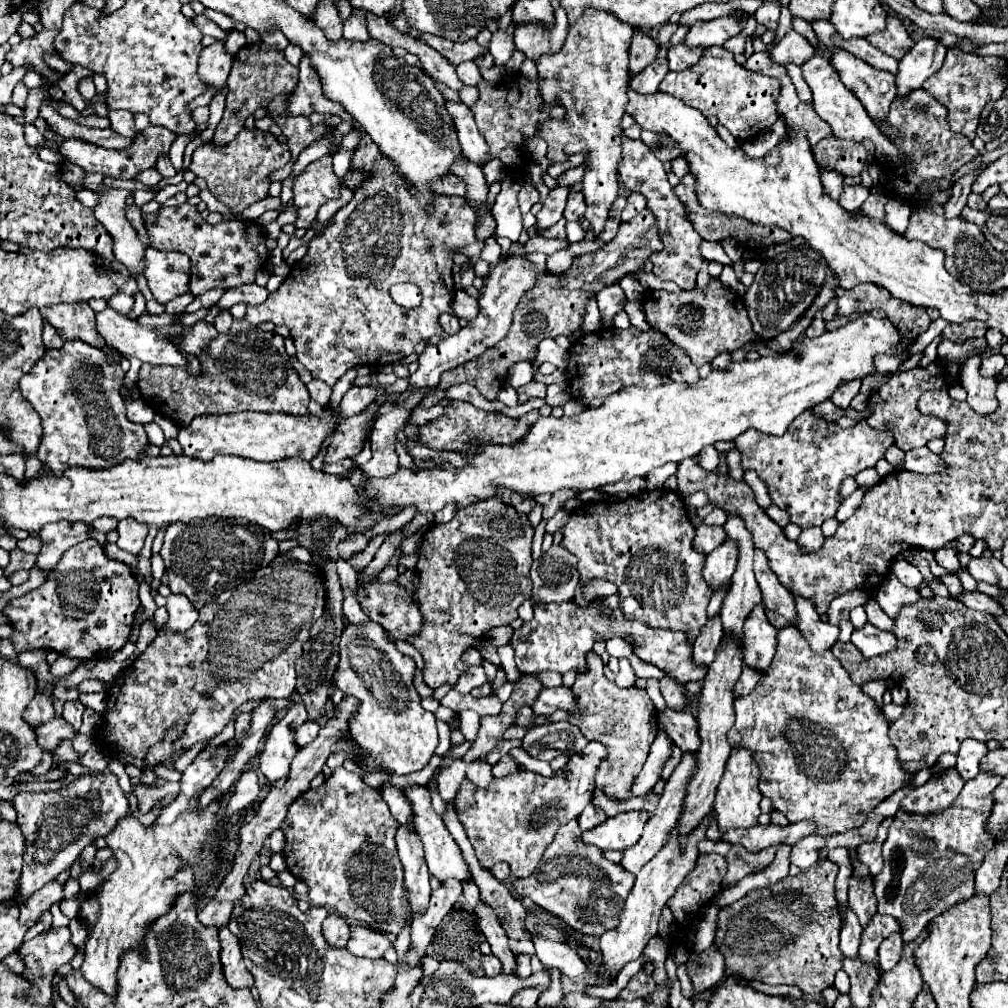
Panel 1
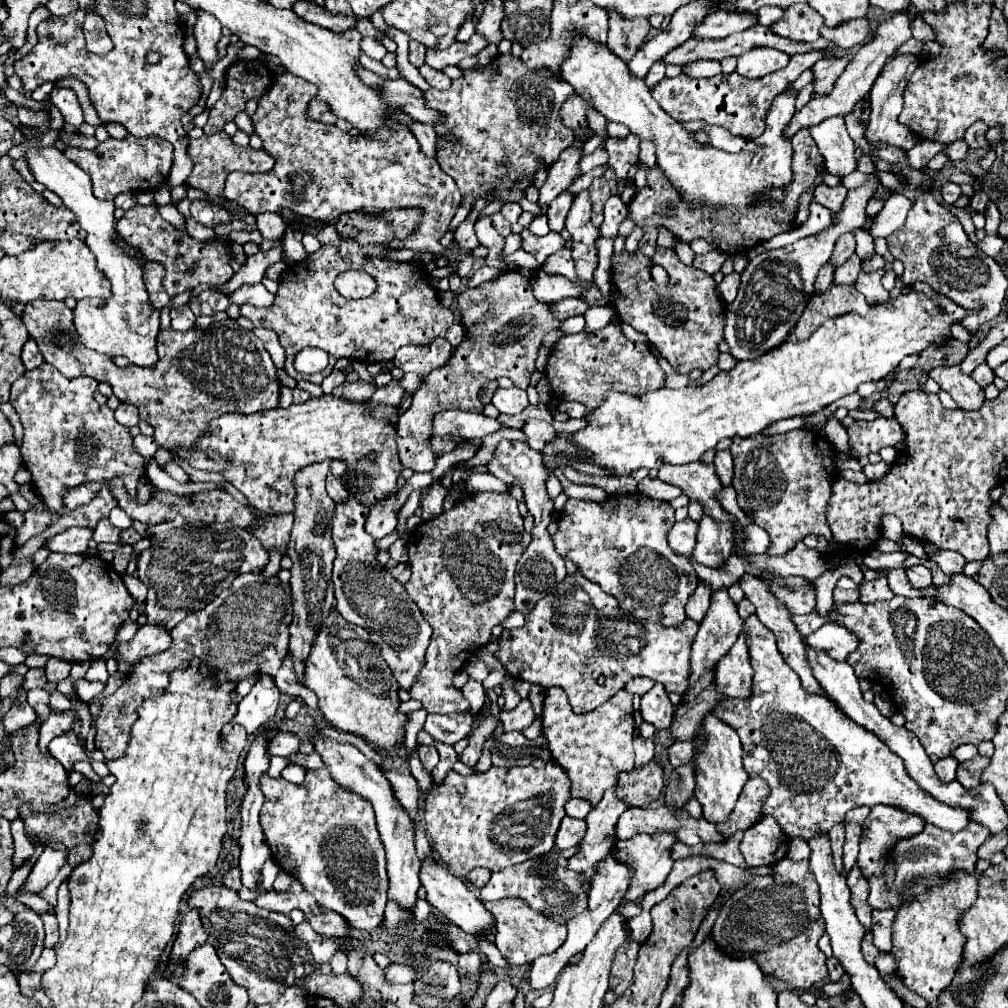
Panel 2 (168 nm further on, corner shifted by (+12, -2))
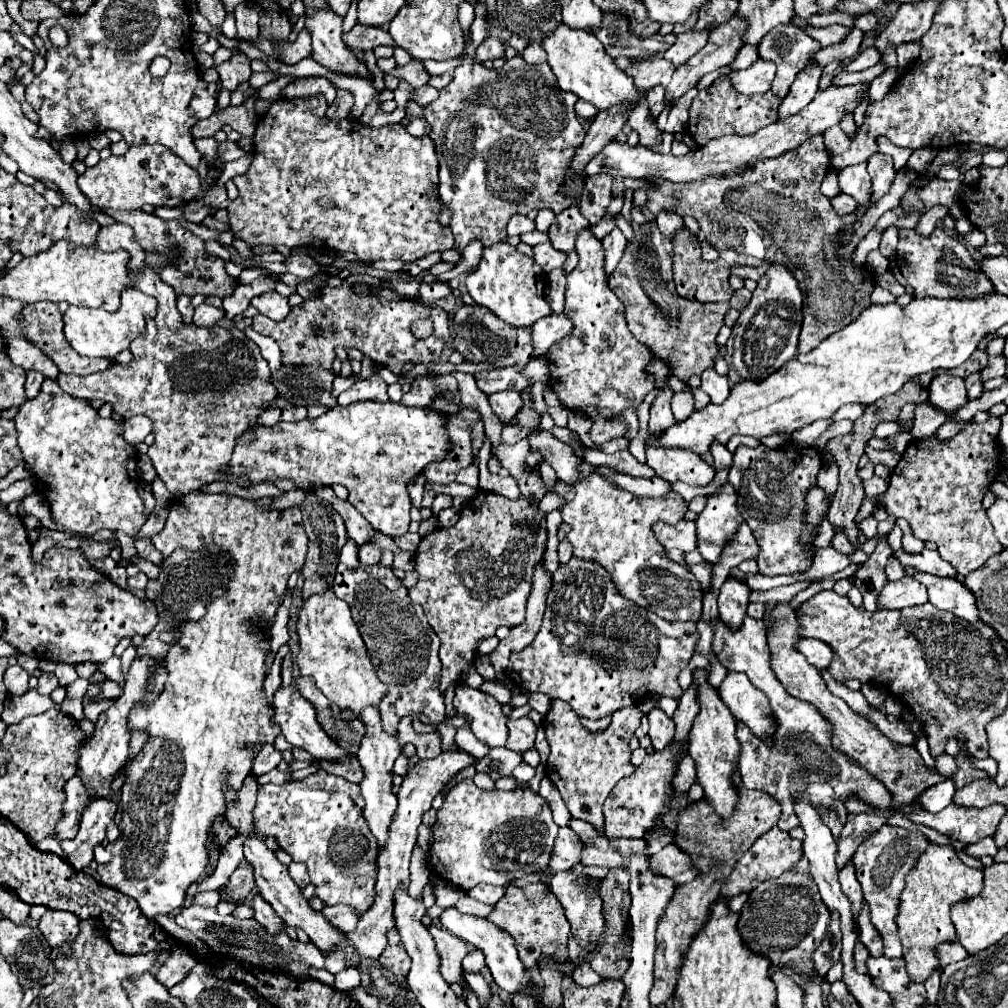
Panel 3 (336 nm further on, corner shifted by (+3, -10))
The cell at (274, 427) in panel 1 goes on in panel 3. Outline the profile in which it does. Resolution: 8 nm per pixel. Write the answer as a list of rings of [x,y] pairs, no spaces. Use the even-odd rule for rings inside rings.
[[[362,401],[352,403],[348,407],[332,407],[324,415],[314,421],[298,421],[298,423],[278,423],[274,427],[254,425],[244,431],[232,453],[228,471],[232,475],[248,475],[250,483],[256,485],[262,479],[294,479],[306,489],[314,487],[330,487],[334,483],[344,485],[350,491],[350,503],[368,519],[368,523],[384,535],[396,537],[408,533],[410,525],[410,497],[408,497],[408,481],[424,471],[428,463],[442,461],[452,451],[450,437],[444,431],[446,413],[434,409],[406,407],[402,403],[374,403]]]

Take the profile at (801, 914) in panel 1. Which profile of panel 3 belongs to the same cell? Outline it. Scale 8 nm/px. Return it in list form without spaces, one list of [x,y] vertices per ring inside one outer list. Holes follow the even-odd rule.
[[[802,857],[790,871],[782,873],[772,881],[764,881],[740,911],[738,929],[744,943],[758,955],[764,955],[776,967],[792,965],[800,975],[814,977],[812,973],[812,953],[820,945],[826,929],[830,925],[830,913],[824,905],[818,887],[808,873],[808,859]]]

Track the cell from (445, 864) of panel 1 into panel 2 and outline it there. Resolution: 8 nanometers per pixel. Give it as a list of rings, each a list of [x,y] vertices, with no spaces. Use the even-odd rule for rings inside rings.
[[[431,855],[431,857],[425,857],[423,863],[421,863],[421,873],[419,873],[419,877],[421,877],[421,885],[423,885],[425,891],[427,891],[427,901],[431,901],[431,905],[437,907],[451,923],[459,925],[459,927],[461,927],[463,931],[467,931],[467,933],[481,933],[481,935],[487,933],[485,929],[489,929],[491,923],[493,923],[491,913],[489,913],[489,911],[483,907],[483,903],[471,893],[469,885],[467,885],[463,879],[455,877],[455,875],[447,869],[447,865],[439,863],[433,855]]]

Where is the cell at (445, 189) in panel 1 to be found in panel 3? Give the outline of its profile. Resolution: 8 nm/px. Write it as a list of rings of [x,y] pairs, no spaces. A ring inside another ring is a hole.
[[[312,95],[304,99],[294,99],[294,101],[278,99],[264,115],[260,115],[256,123],[256,133],[252,139],[254,139],[254,161],[250,163],[244,175],[234,177],[234,183],[238,187],[238,197],[228,207],[230,231],[234,233],[236,239],[242,239],[246,245],[252,247],[252,245],[264,243],[264,245],[274,245],[274,247],[286,245],[290,249],[318,249],[318,243],[324,243],[328,249],[336,253],[354,253],[360,261],[372,261],[372,259],[416,261],[432,252],[443,252],[454,246],[454,236],[451,230],[438,223],[440,201],[426,197],[426,189],[438,185],[438,161],[436,161],[436,153],[434,153],[434,145],[430,137],[412,137],[402,123],[392,123],[392,125],[374,129],[352,119],[330,121],[324,117],[322,95]]]

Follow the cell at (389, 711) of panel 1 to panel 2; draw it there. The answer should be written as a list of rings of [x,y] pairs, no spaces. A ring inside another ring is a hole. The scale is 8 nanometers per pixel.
[[[331,611],[319,629],[319,637],[311,649],[303,685],[319,697],[319,709],[325,719],[347,733],[369,739],[375,749],[401,751],[405,749],[407,715],[399,711],[399,685],[383,661],[379,649],[371,649],[367,629],[347,623],[337,611]]]

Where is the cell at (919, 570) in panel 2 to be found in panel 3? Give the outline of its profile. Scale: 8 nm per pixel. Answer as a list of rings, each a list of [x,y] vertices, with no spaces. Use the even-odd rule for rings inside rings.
[[[908,575],[900,581],[886,583],[878,595],[878,609],[904,609],[924,603],[928,603],[928,593],[924,593],[924,585],[912,581],[912,577]]]

